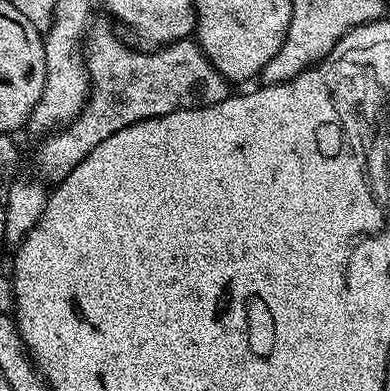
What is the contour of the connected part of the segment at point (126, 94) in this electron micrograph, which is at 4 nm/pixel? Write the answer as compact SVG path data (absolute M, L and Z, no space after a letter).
M97 27L85 39L85 62L87 74L91 80L87 104L72 123L68 123L66 127L54 133L44 134L40 138L43 140L39 143L39 167L43 170L44 177L42 176L42 178L51 185L65 179L67 174L90 151L97 149L97 145L101 145L101 141L105 141L105 137L113 137L113 133L117 133L129 125L153 117L161 117L165 113L217 105L221 101L225 101L229 94L228 79L209 62L194 38L178 39L176 43L169 43L165 47L136 49L134 46L126 47L109 28Z

